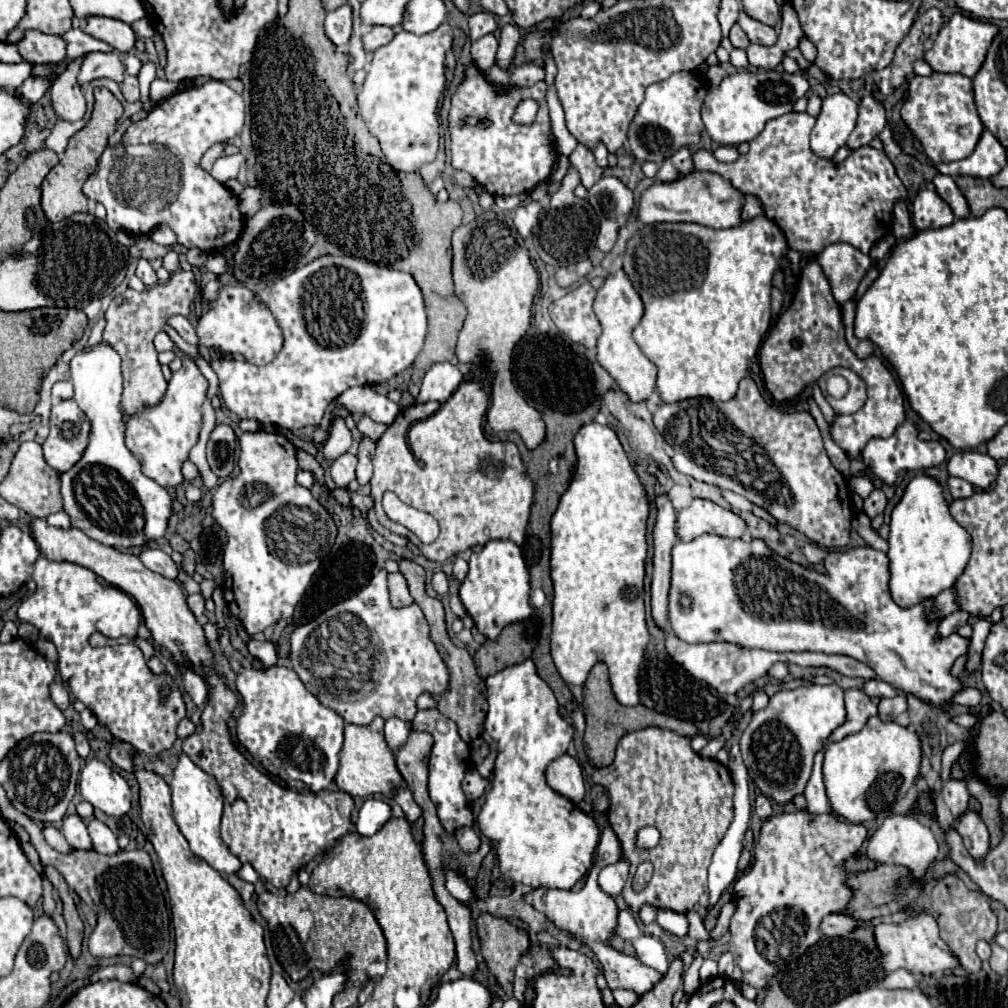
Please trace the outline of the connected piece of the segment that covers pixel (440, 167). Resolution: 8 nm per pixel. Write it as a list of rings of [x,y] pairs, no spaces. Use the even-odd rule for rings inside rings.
[[[440,138],[441,146],[438,152],[436,159],[431,162],[431,164],[425,164],[425,166],[421,166],[421,176],[423,176],[423,180],[429,184],[431,180],[435,180],[444,170],[446,163],[446,154],[444,151],[444,139]]]

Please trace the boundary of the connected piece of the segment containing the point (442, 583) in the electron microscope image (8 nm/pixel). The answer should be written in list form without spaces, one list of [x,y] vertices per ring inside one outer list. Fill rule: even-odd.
[[[437,572],[437,574],[433,574],[431,586],[433,586],[433,590],[435,590],[439,596],[447,594],[447,586],[449,586],[449,582],[447,582],[447,576],[445,576],[443,572]]]

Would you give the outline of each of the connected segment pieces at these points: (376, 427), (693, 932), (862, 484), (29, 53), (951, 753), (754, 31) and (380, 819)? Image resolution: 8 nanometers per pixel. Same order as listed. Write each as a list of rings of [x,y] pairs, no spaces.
[[[363,416],[361,418],[361,422],[357,424],[357,428],[359,428],[359,432],[363,434],[363,436],[367,436],[367,438],[371,438],[371,440],[379,440],[381,438],[381,434],[387,430],[387,426],[383,426],[383,424],[377,424],[377,422],[373,422],[371,418],[367,418],[367,416]]]
[[[687,912],[687,920],[689,920],[688,935],[696,940],[703,940],[703,922],[699,920],[699,916],[695,912]]]
[[[861,476],[861,478],[851,478],[851,486],[853,486],[853,490],[855,490],[861,498],[867,498],[867,496],[873,492],[873,482],[871,482],[869,478],[865,478],[865,476]]]
[[[35,30],[25,32],[25,38],[17,42],[17,48],[23,60],[33,64],[57,64],[67,56],[67,42],[63,36],[51,36]]]
[[[961,740],[955,742],[955,744],[951,744],[951,746],[947,746],[947,750],[943,754],[943,770],[941,770],[941,778],[943,780],[949,780],[951,766],[953,766],[953,762],[957,762],[959,754],[963,752],[963,748],[965,748],[965,742],[961,742]]]
[[[741,12],[741,16],[739,16],[739,26],[743,28],[743,32],[749,36],[749,40],[753,44],[771,46],[771,44],[777,42],[777,34],[775,34],[775,30],[771,26],[749,18],[745,12]]]
[[[367,800],[359,810],[357,832],[361,836],[373,836],[391,818],[391,808],[383,800]]]

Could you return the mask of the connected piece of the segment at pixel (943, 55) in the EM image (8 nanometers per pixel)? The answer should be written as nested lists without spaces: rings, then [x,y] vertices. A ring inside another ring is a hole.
[[[963,14],[951,16],[951,20],[939,30],[937,38],[933,40],[933,46],[923,54],[925,62],[935,70],[935,72],[961,72],[969,78],[977,74],[981,64],[985,62],[985,54],[997,36],[999,28],[991,22],[981,22],[975,18],[967,18]]]

